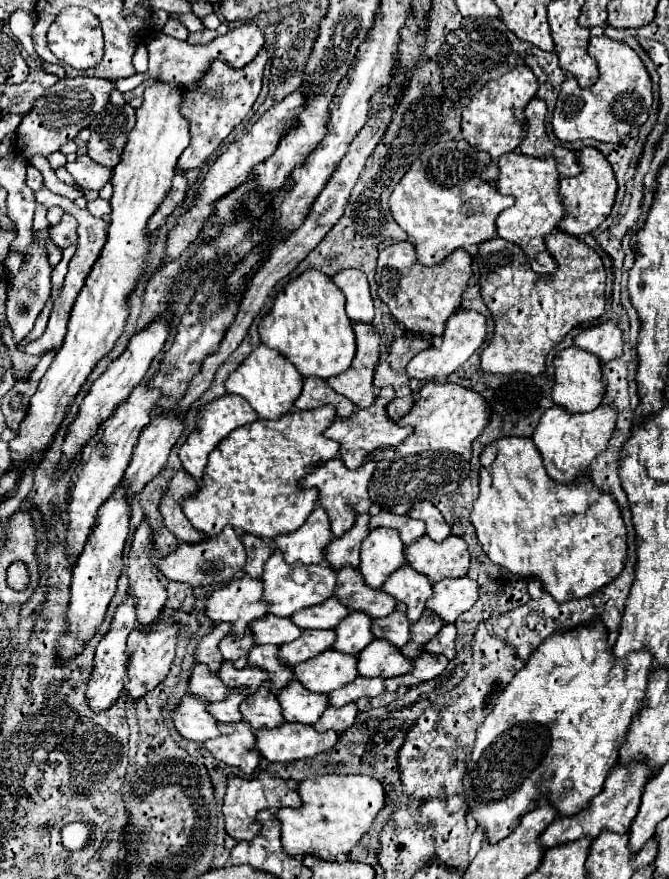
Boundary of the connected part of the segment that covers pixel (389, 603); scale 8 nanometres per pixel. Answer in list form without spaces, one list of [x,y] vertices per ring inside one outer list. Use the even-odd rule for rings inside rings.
[[[340,569],[336,577],[336,599],[348,609],[362,611],[372,619],[380,619],[394,609],[392,597],[386,597],[380,589],[368,589],[360,579],[358,569]]]

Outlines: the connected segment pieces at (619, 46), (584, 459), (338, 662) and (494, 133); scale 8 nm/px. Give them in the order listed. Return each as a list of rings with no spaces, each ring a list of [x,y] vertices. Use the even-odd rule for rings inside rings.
[[[590,37],[588,55],[598,61],[600,77],[588,87],[576,91],[560,89],[552,129],[560,141],[578,141],[578,139],[596,139],[602,143],[618,143],[632,129],[638,129],[648,119],[648,109],[652,105],[652,81],[636,51],[624,43],[602,37]]]
[[[560,405],[550,407],[542,417],[538,427],[534,429],[534,443],[544,457],[546,471],[556,481],[572,483],[578,475],[588,473],[592,459],[606,449],[608,439],[612,437],[612,429],[616,423],[616,409],[608,405],[598,405],[598,409],[590,413],[568,413],[560,409]]]
[[[326,649],[324,653],[296,665],[292,669],[294,679],[300,681],[312,693],[330,693],[354,681],[358,677],[356,657]]]
[[[518,67],[508,71],[496,81],[488,81],[464,107],[462,111],[462,135],[468,145],[478,151],[490,153],[490,163],[482,171],[484,181],[494,181],[498,177],[496,161],[502,153],[514,151],[524,139],[524,105],[536,95],[536,77],[528,67]]]

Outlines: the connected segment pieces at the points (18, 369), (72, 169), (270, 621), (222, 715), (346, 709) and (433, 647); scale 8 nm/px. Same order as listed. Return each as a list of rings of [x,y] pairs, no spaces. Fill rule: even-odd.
[[[8,322],[4,323],[2,341],[8,348],[12,358],[12,367],[14,367],[14,379],[24,381],[30,377],[30,373],[36,369],[40,355],[24,355],[16,346],[13,339],[12,330]]]
[[[82,155],[76,161],[68,162],[65,168],[75,181],[86,190],[99,191],[102,185],[112,177],[110,169],[104,169],[102,165],[92,163],[92,159],[88,155]]]
[[[260,617],[256,621],[252,621],[252,625],[248,625],[252,635],[254,635],[254,643],[256,645],[284,645],[290,643],[294,639],[300,637],[300,629],[296,629],[296,625],[292,625],[290,617]]]
[[[232,689],[222,701],[218,703],[210,703],[206,709],[208,713],[216,719],[216,721],[222,721],[222,723],[236,723],[240,721],[240,711],[238,711],[238,705],[240,701],[244,699],[244,689]]]
[[[348,703],[348,705],[338,707],[338,709],[336,707],[328,707],[322,713],[322,717],[318,719],[318,723],[314,725],[314,729],[316,731],[328,731],[328,729],[332,729],[336,733],[342,733],[348,727],[352,727],[356,715],[358,715],[358,709],[356,709],[354,703]]]
[[[444,625],[436,637],[432,637],[424,649],[428,653],[434,653],[434,655],[446,655],[448,659],[452,659],[456,655],[454,651],[454,641],[456,641],[456,627],[454,625]]]

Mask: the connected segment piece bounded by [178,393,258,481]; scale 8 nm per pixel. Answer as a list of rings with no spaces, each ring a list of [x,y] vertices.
[[[222,395],[206,405],[202,405],[200,409],[200,415],[198,415],[198,421],[196,421],[196,427],[194,431],[188,435],[186,443],[180,447],[178,451],[178,457],[182,461],[182,467],[196,479],[200,481],[202,475],[204,475],[204,465],[206,465],[206,459],[210,455],[210,451],[228,435],[232,433],[236,427],[242,427],[242,425],[248,425],[252,421],[258,419],[258,413],[248,405],[246,399],[242,399],[240,395]]]

